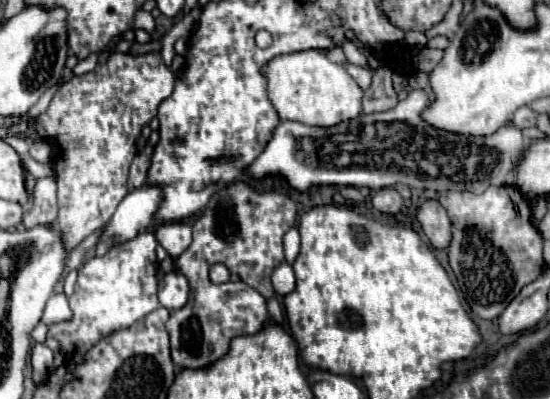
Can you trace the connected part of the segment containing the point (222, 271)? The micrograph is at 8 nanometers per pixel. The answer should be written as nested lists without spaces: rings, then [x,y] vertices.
[[[214,264],[214,266],[210,266],[210,280],[214,284],[228,282],[230,280],[230,270],[224,264]]]

